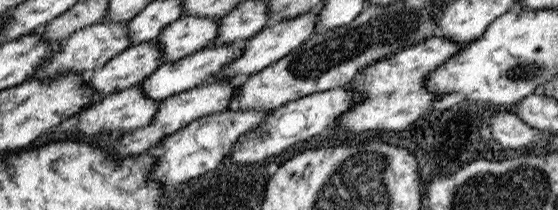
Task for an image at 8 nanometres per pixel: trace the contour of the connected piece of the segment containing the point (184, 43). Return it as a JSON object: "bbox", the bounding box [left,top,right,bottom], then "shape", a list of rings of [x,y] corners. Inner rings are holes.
{"bbox":[154,16,219,63],"shape":[[[183,16],[181,19],[161,29],[161,33],[154,39],[159,42],[163,63],[172,62],[195,53],[197,50],[205,49],[215,37],[219,35],[219,18],[203,16]]]}

